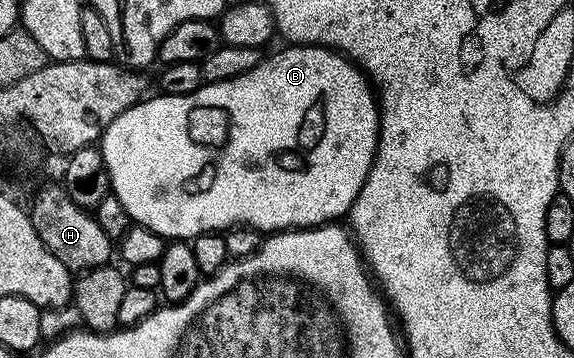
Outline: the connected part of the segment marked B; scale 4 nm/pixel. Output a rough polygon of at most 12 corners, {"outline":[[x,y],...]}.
{"outline":[[284,47],[102,137],[188,242],[351,213],[380,137],[347,56]]}

